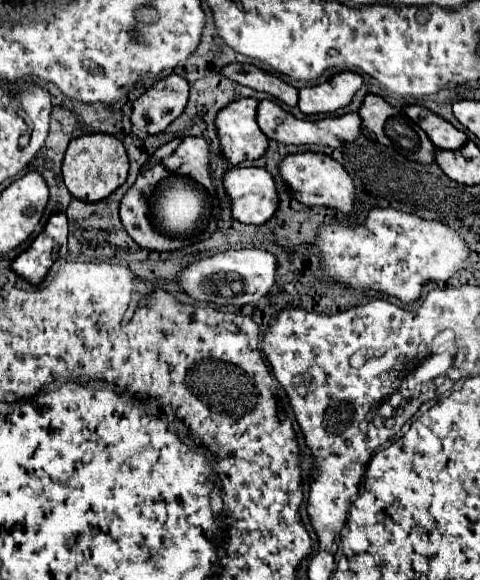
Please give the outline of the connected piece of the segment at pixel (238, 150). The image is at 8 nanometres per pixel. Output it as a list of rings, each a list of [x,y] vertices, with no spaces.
[[[240,98],[224,106],[216,116],[220,150],[232,166],[244,160],[256,160],[268,148],[266,134],[256,126],[256,106],[258,100]]]

